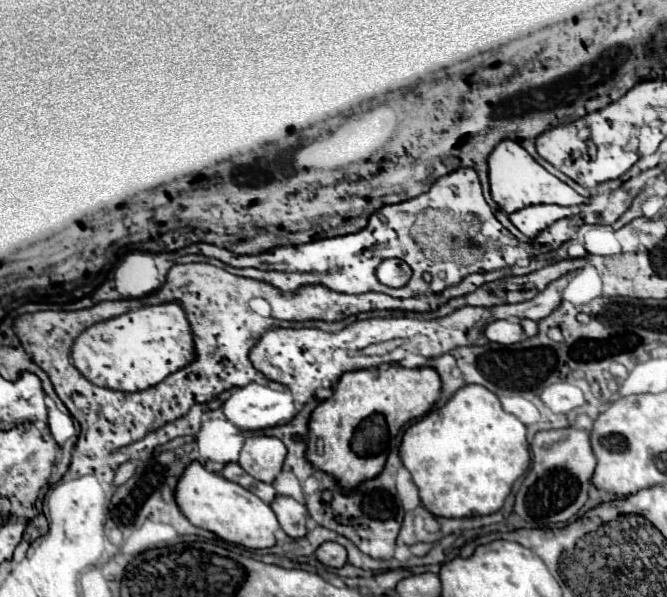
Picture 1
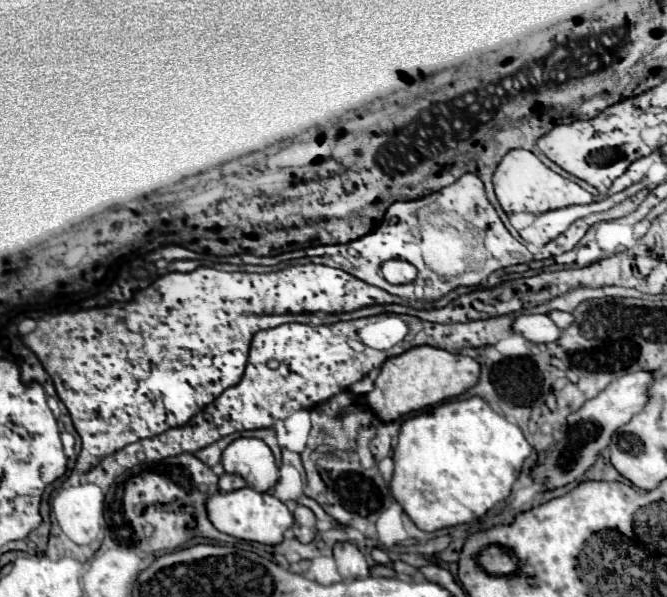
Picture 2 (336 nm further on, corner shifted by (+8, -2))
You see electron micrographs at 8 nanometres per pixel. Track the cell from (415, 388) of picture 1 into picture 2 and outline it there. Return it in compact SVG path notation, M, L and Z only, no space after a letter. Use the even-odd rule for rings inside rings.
M415 346L399 356L387 358L375 380L375 390L363 396L367 404L383 422L393 422L409 412L435 406L443 400L461 396L479 380L481 366L475 358L463 354L451 354L435 346Z

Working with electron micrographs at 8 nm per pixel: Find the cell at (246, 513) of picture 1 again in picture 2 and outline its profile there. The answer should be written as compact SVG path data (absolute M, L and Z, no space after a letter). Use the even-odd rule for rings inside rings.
M249 486L233 492L219 492L207 500L207 512L211 516L211 522L217 530L235 536L239 540L247 542L259 542L259 544L279 544L283 540L283 534L293 526L293 514L291 510L277 500L271 494L261 494Z

